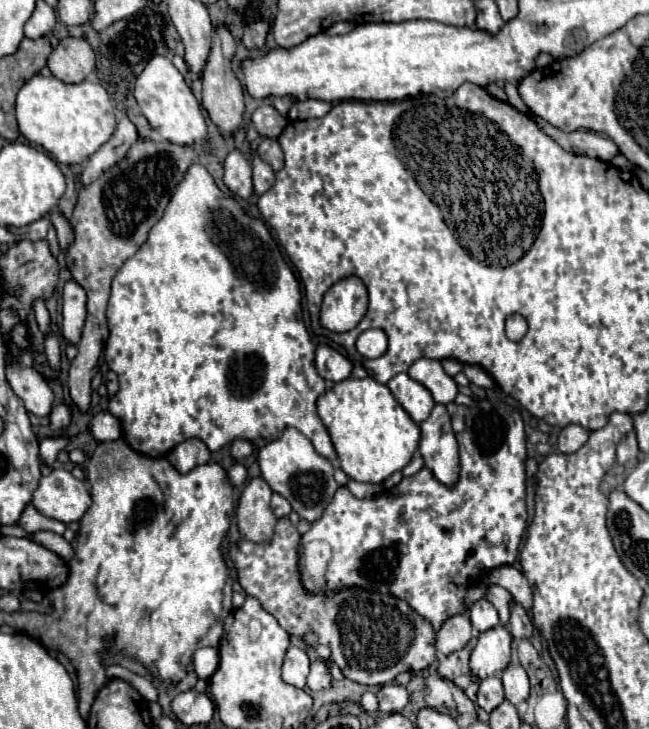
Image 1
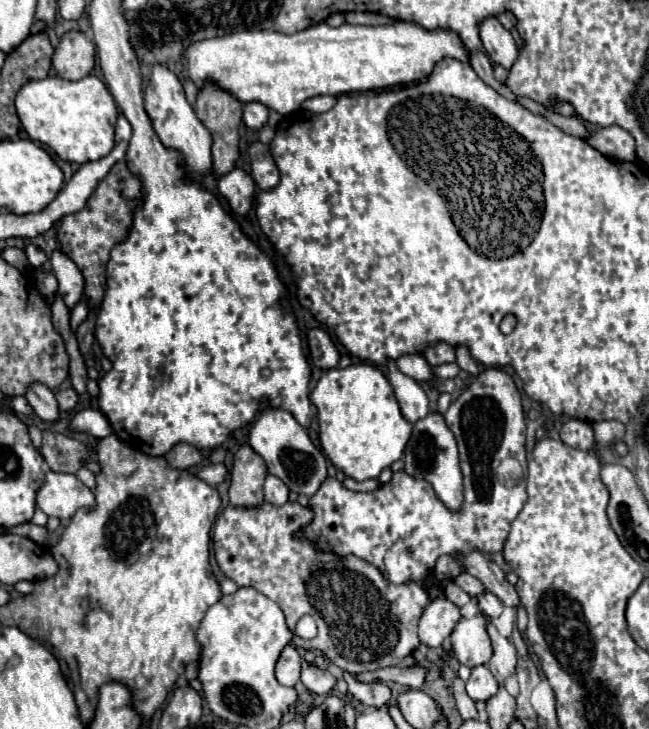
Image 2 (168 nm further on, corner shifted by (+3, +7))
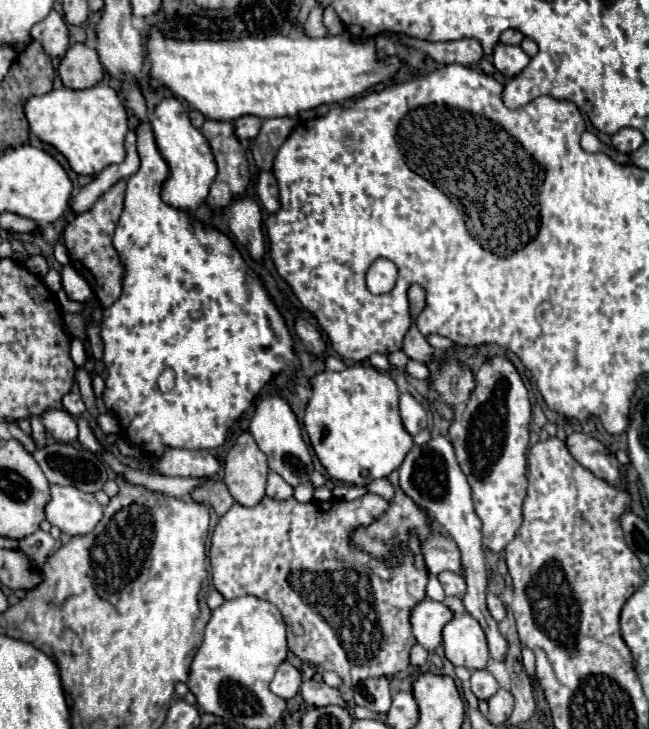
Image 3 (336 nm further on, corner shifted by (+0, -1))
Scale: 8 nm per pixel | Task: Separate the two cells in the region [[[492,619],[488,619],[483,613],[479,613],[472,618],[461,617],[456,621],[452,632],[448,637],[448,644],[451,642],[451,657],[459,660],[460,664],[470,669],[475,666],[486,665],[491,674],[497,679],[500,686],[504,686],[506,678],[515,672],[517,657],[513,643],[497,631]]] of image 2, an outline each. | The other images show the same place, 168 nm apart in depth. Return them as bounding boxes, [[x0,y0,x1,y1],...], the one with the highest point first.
[[448,613,492,669],[486,619,517,686]]

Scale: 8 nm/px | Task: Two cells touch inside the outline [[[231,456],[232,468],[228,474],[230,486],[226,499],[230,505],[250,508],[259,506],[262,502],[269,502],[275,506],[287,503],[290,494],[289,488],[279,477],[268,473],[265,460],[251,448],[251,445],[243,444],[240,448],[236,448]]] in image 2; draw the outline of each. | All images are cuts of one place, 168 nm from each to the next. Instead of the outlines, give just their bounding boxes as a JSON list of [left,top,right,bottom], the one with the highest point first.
[[227,444,268,508],[264,473,290,506]]

